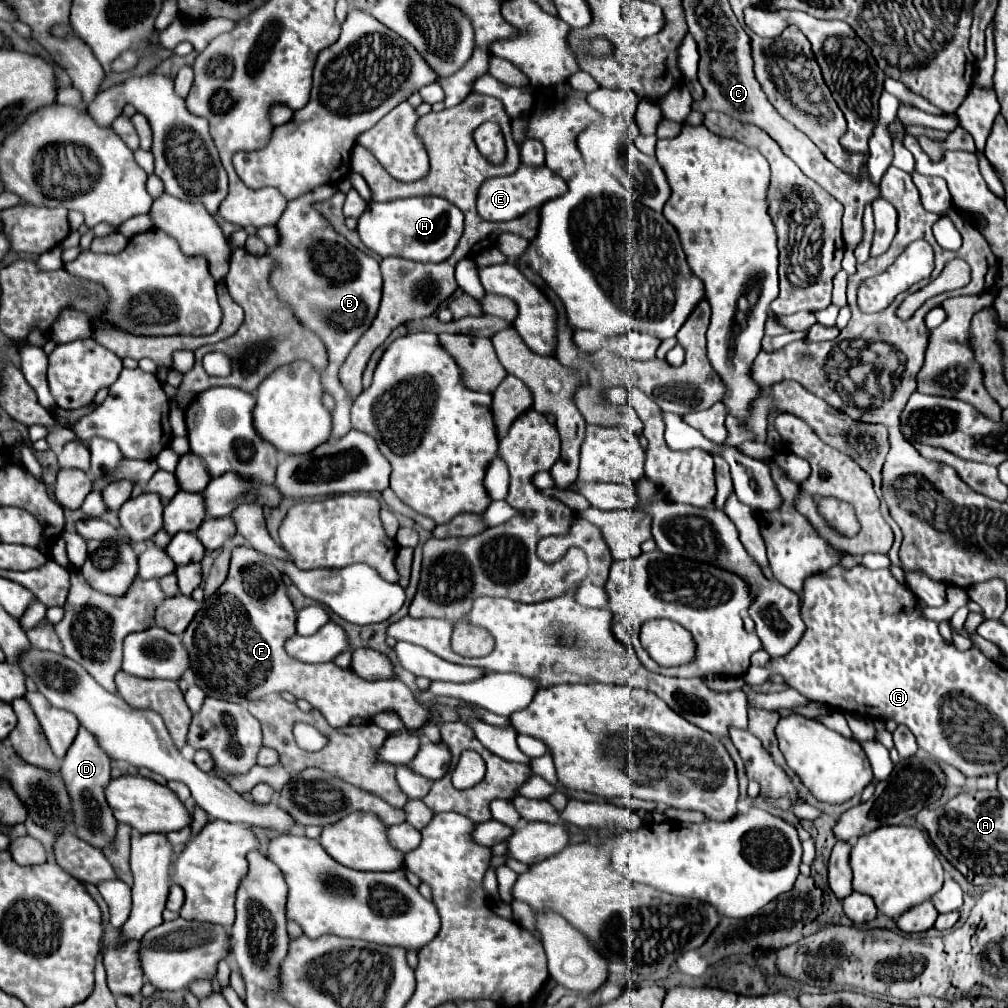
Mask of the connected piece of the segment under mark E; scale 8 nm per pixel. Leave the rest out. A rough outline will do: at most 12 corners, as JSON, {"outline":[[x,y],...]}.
{"outline":[[521,164],[479,188],[477,210],[513,220],[567,192],[547,166]]}

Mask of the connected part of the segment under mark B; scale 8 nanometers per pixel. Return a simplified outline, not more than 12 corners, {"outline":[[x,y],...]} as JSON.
{"outline":[[289,200],[271,286],[329,352],[331,440],[351,430],[339,368],[373,324],[379,262]]}

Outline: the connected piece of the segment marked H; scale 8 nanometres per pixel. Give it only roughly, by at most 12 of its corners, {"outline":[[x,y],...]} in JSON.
{"outline":[[441,196],[371,202],[363,244],[415,262],[447,260],[464,215]]}

